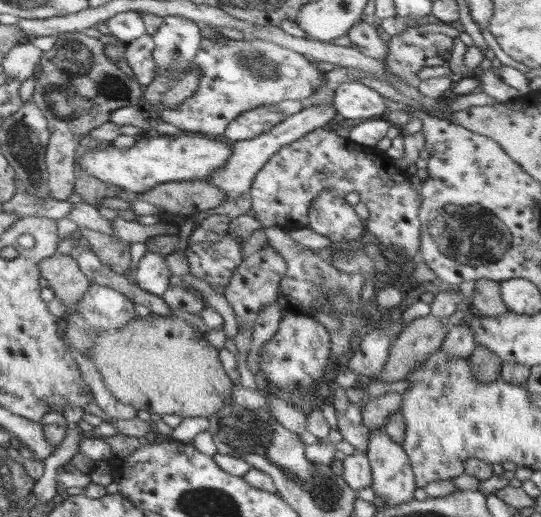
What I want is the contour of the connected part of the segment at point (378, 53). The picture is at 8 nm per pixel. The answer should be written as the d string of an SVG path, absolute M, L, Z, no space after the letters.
M362 18L354 24L354 27L351 27L347 36L351 40L352 47L360 53L385 62L388 50L386 43L380 39L379 33L380 29L373 27L371 23L367 23L366 18Z

